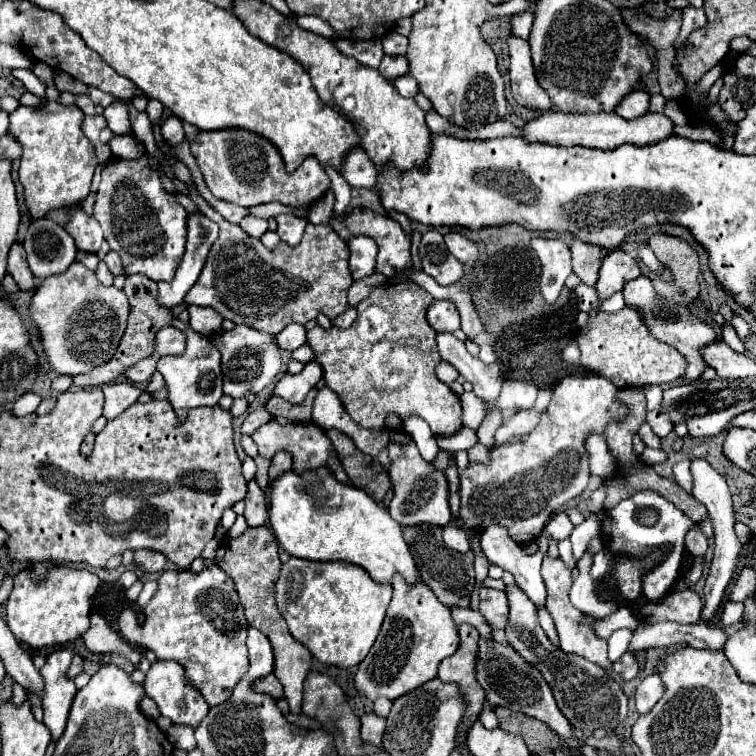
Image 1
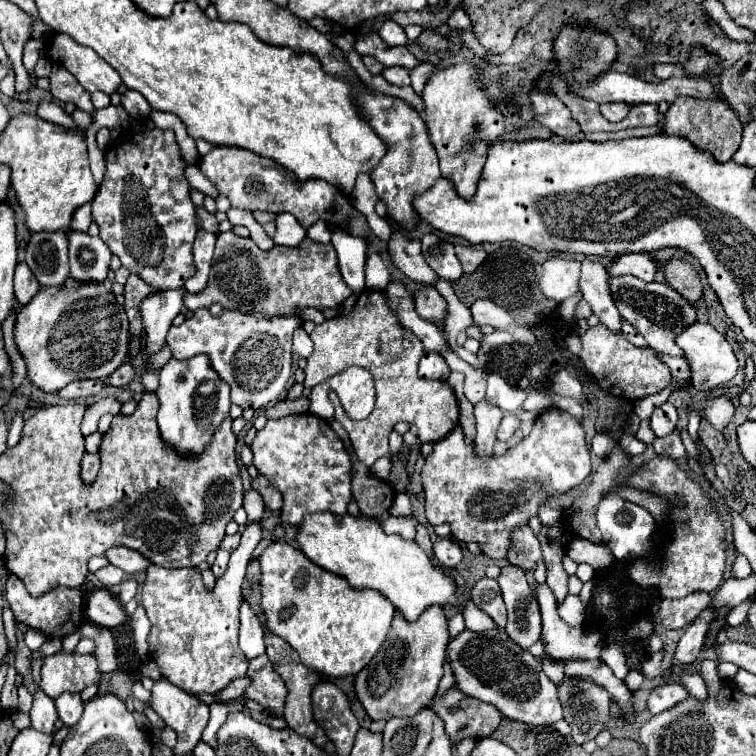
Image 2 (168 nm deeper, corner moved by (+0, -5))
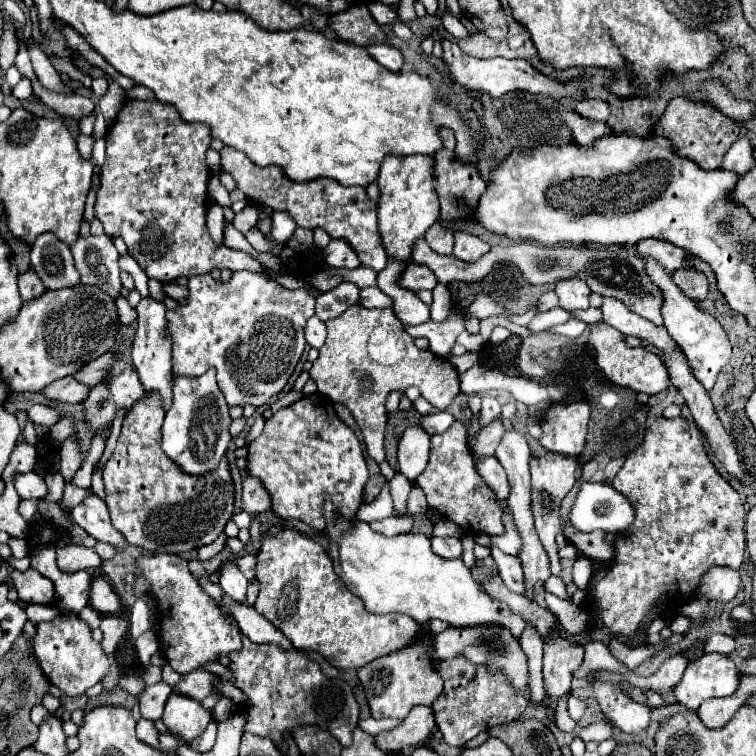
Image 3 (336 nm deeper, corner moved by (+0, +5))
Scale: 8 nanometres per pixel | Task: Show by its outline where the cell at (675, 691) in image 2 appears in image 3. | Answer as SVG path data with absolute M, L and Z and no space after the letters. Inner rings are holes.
M711 653L691 661L683 681L675 687L675 697L687 709L697 709L705 699L729 697L739 687L739 671L733 659Z

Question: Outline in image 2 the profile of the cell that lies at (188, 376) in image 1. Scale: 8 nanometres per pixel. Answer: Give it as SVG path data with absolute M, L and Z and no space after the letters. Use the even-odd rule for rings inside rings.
M197 355L189 361L171 359L159 373L159 387L155 393L161 401L157 413L161 437L183 455L199 455L219 427L217 423L229 415L229 385L209 367L205 355Z

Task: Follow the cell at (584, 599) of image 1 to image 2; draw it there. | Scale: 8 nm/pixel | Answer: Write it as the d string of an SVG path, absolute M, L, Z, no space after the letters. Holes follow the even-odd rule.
M568 594L567 599L559 605L559 615L569 623L569 625L581 626L586 615L586 605L584 605L578 595Z

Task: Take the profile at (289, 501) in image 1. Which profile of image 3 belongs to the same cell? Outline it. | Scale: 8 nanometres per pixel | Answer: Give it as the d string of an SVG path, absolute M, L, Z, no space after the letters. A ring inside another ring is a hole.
M325 503L323 507L325 519L327 519L327 539L331 543L329 557L333 559L337 575L343 579L349 591L353 591L361 601L365 603L365 609L375 615L385 615L385 613L405 613L413 617L417 623L427 623L431 619L441 619L449 627L479 627L479 625L499 625L503 629L509 629L513 637L519 637L525 629L525 619L517 613L513 613L507 605L501 601L489 597L481 585L475 583L471 577L471 571L463 565L461 559L443 559L437 557L431 551L431 539L423 533L405 533L405 535L395 535L395 537L385 537L377 535L371 531L369 523L357 523L355 527L351 521L339 517L335 513L335 523L333 523L333 505Z

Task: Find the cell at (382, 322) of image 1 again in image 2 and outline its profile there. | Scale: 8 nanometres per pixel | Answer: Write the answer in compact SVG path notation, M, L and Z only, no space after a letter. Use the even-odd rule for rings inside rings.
M365 289L347 317L327 319L323 325L317 325L309 337L313 341L313 353L307 357L305 387L315 387L349 367L363 367L371 371L375 379L375 409L363 421L349 419L337 399L337 393L329 391L329 399L335 405L335 419L349 433L357 459L367 467L389 453L389 435L399 421L417 425L419 439L423 443L437 443L457 427L459 403L453 389L445 381L419 379L417 365L425 353L423 343L417 335L411 335L409 329L401 329L397 313L391 311L389 299L385 299L383 291Z

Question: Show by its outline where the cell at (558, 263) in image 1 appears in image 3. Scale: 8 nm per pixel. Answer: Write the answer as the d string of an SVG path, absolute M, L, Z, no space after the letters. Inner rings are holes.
M579 279L557 281L555 293L559 297L559 307L563 307L569 313L579 311L579 309L589 309L591 289L587 287L585 281L579 281Z

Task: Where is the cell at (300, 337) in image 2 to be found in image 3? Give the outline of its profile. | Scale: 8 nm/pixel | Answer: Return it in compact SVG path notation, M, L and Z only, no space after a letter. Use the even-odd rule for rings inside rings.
M311 317L307 321L307 327L305 327L305 339L311 347L319 349L323 343L325 343L325 337L327 337L327 329L325 329L325 323L319 319L319 317Z

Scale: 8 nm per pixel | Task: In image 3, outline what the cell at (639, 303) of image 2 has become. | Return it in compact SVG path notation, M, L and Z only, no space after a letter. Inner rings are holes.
M419 239L413 247L413 261L415 263L421 263L421 265L427 265L439 283L447 285L451 281L459 281L459 283L475 283L475 281L481 281L485 279L491 269L499 263L507 263L507 265L513 265L517 267L527 283L531 285L545 285L545 283L557 283L559 279L581 279L585 281L593 293L599 293L603 297L613 297L613 299L619 299L623 301L633 313L653 321L655 325L661 325L663 323L663 317L661 317L661 291L659 287L655 287L649 279L649 275L645 273L645 267L643 267L643 261L631 253L631 249L621 249L621 251L613 251L611 247L603 247L603 245L569 245L569 247L543 247L535 241L517 241L509 247L491 247L491 251L487 255L483 255L479 261L475 263L465 263L465 261L459 261L457 257L449 255L449 257L443 257L443 255L437 255L429 249L427 241L425 239Z

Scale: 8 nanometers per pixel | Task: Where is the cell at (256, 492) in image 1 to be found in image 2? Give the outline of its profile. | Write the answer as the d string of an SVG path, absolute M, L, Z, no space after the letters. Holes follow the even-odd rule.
M261 521L245 525L241 543L231 553L227 571L217 579L215 589L211 591L202 584L202 575L197 568L168 569L151 565L147 569L141 605L145 607L151 621L149 655L159 665L161 675L189 695L215 695L233 679L247 673L249 663L237 643L237 611L243 603L241 585L245 569L261 539Z

